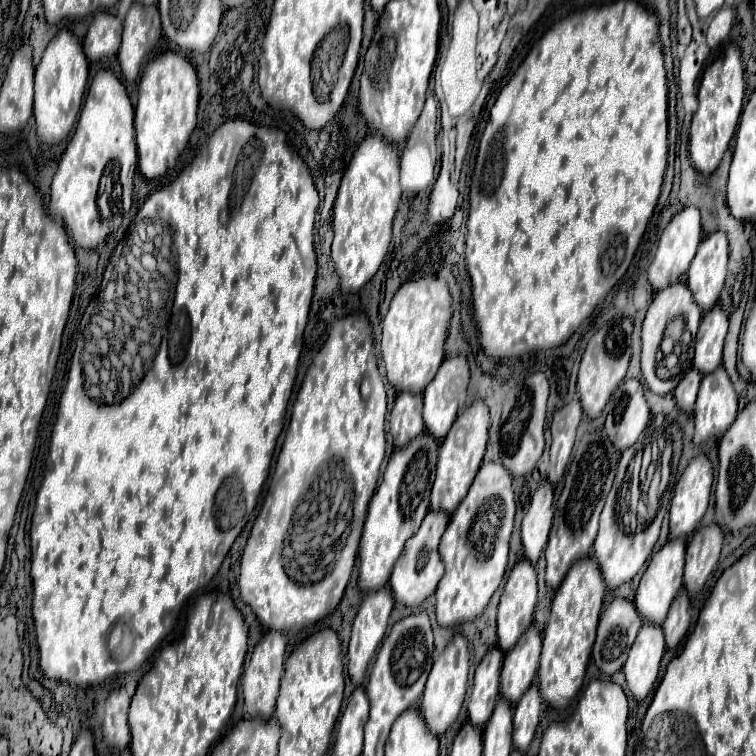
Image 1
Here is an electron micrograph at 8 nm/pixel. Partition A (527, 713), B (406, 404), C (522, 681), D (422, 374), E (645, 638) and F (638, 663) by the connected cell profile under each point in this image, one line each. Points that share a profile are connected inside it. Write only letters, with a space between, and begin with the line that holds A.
A
B
C
D
E F

